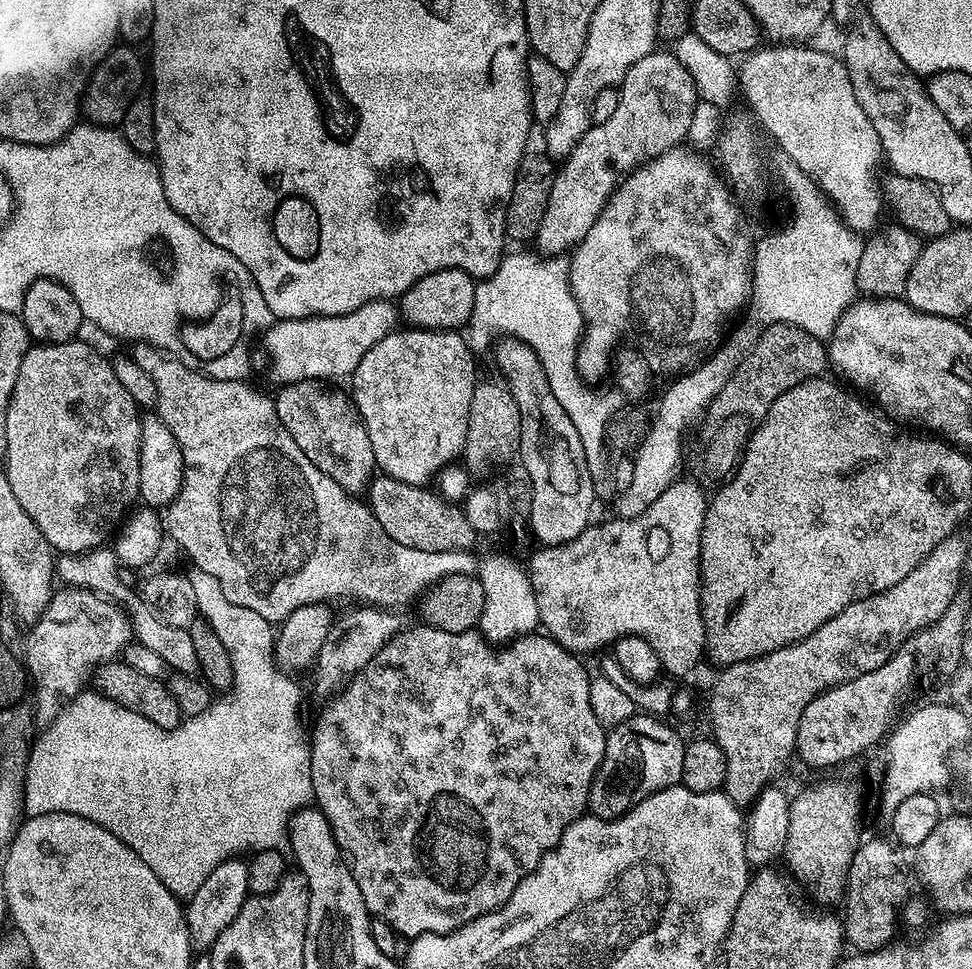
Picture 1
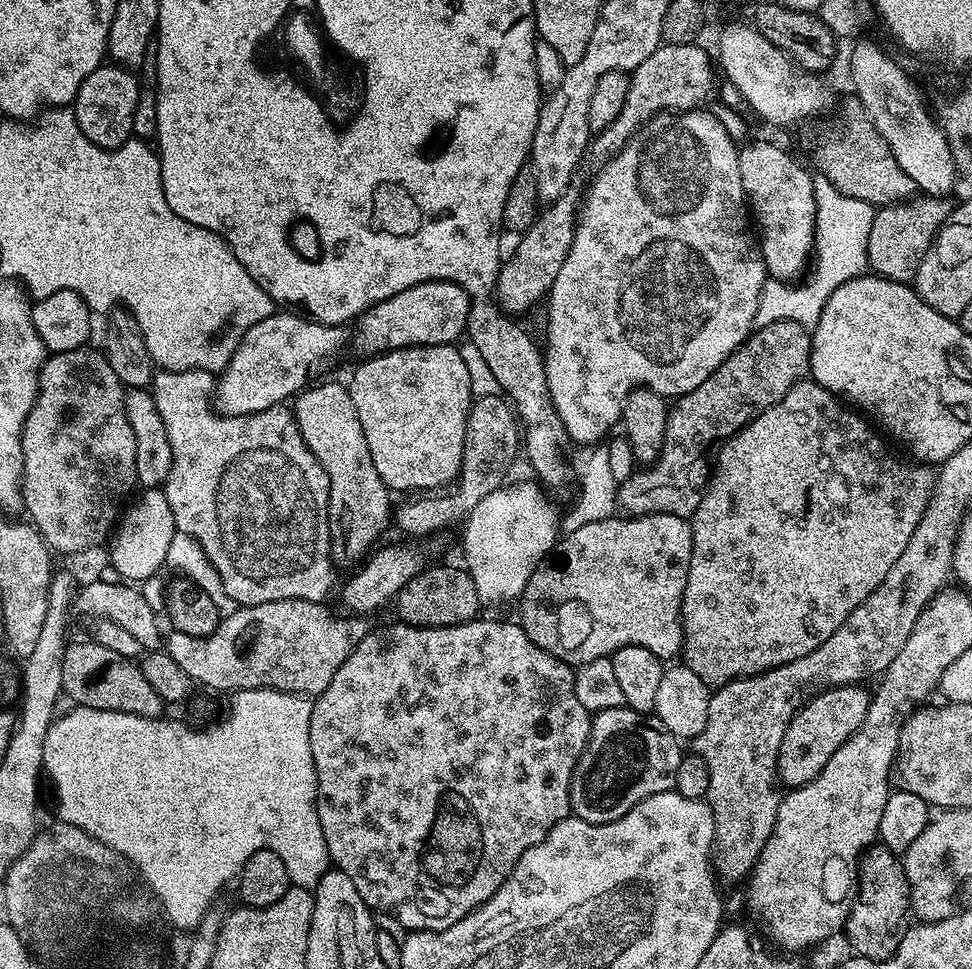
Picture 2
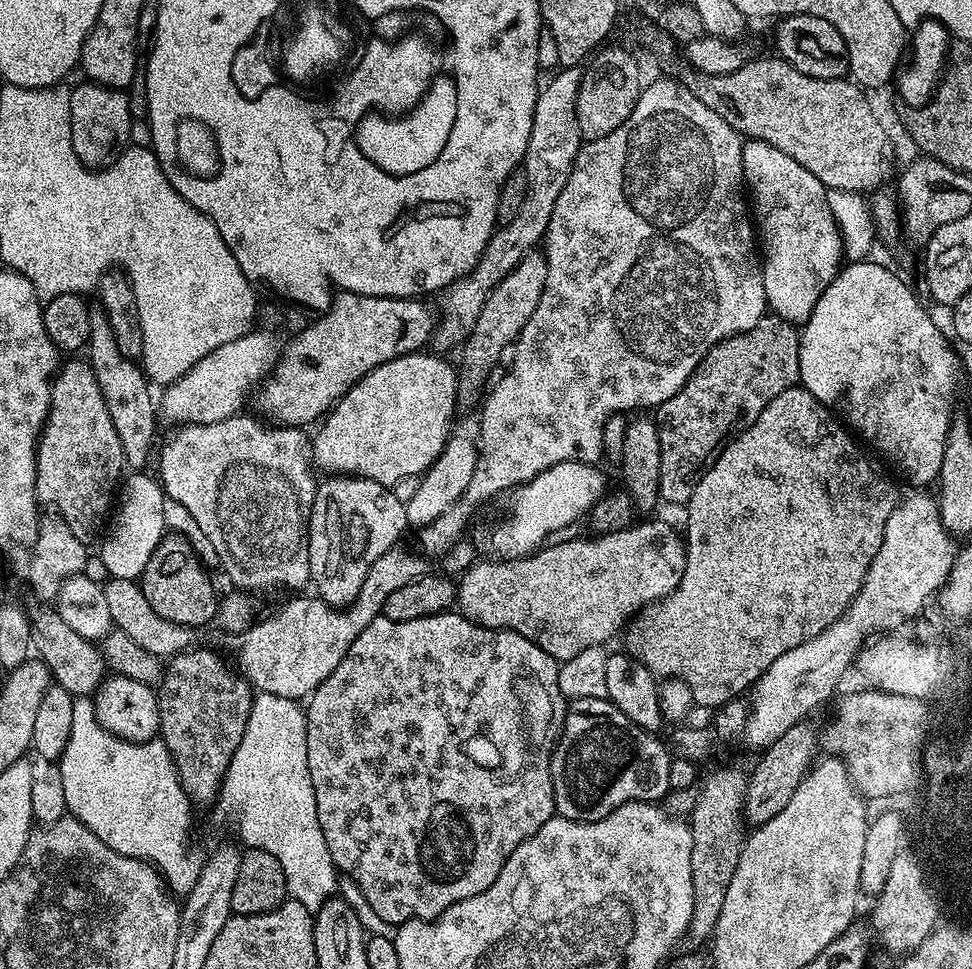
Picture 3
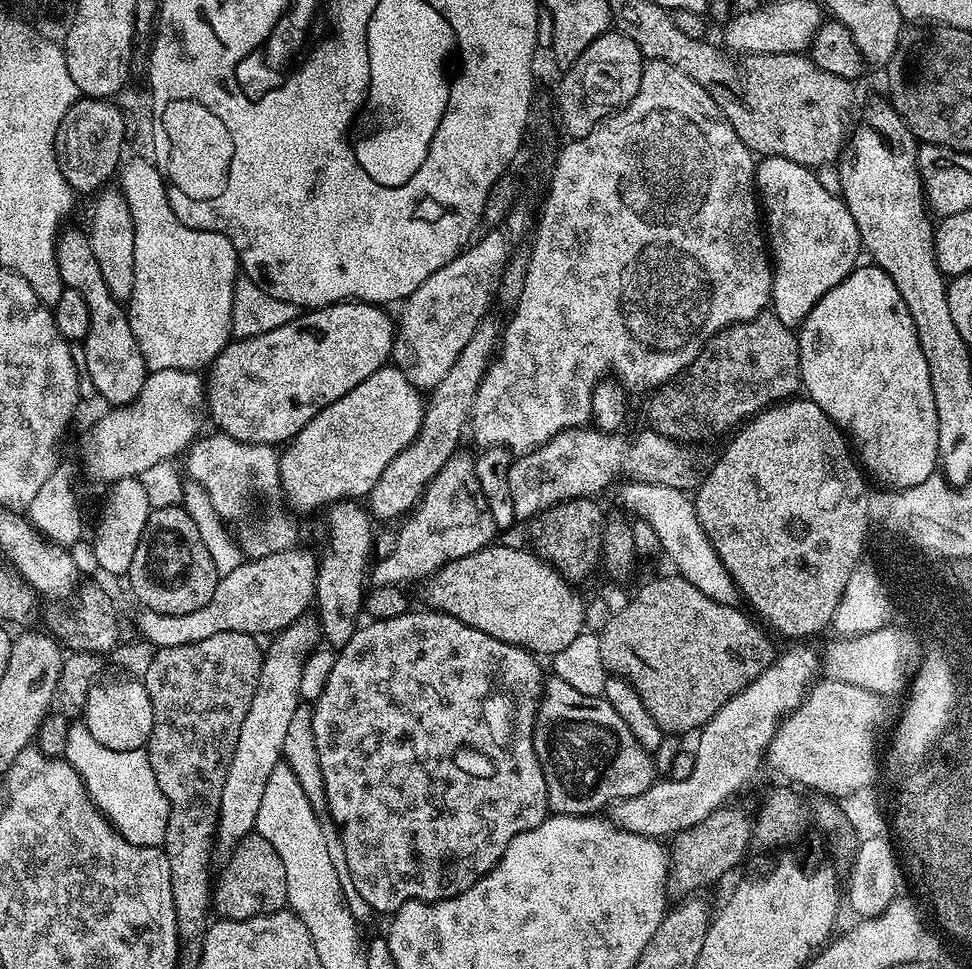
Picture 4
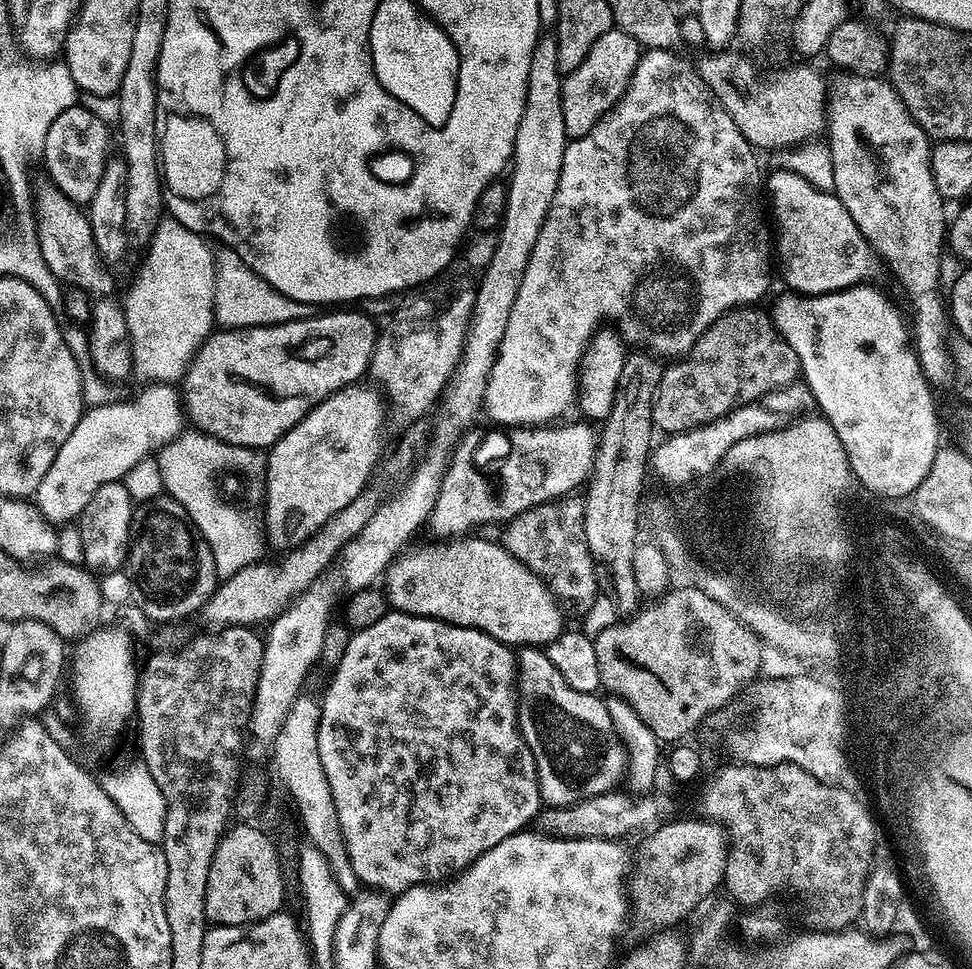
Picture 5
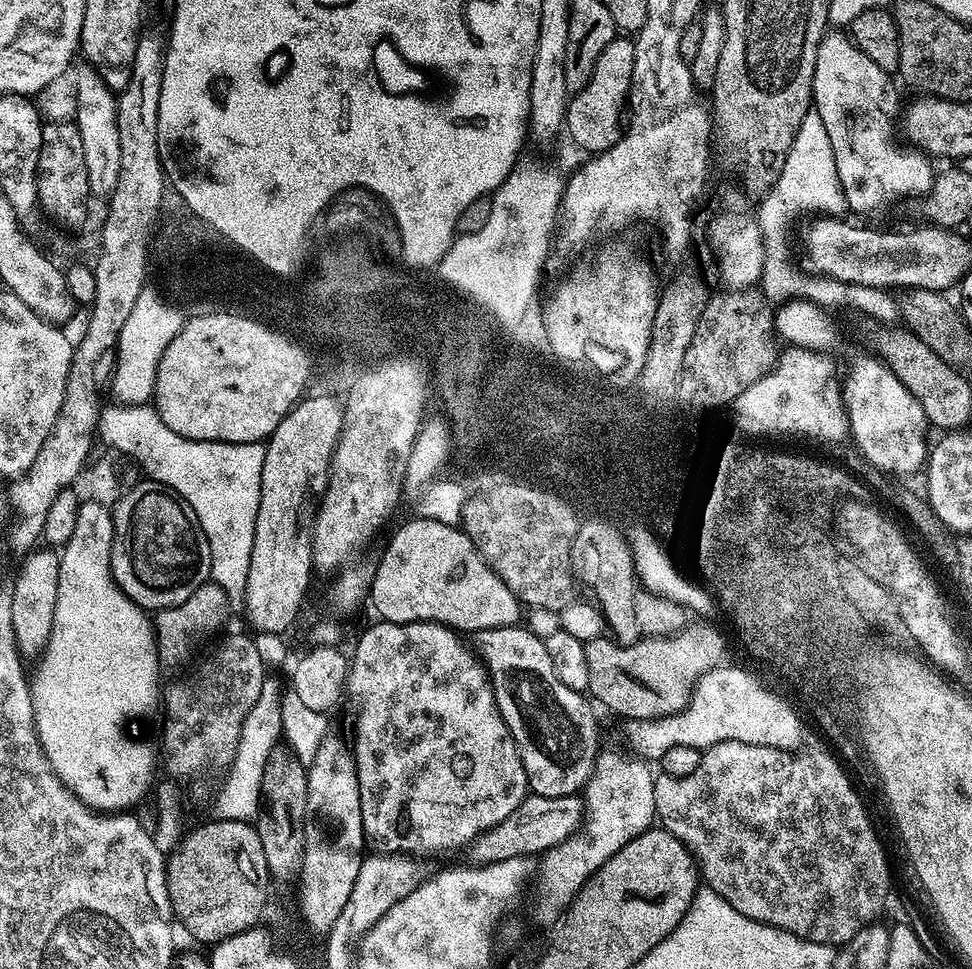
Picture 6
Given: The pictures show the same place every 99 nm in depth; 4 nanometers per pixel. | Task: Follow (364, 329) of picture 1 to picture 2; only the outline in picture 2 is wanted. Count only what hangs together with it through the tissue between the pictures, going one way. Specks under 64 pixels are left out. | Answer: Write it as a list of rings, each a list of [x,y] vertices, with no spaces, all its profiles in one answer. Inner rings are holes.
[[[292,310],[273,311],[272,315],[243,333],[244,341],[235,345],[232,355],[228,358],[227,367],[219,373],[214,389],[215,395],[220,395],[219,411],[225,416],[245,416],[291,401],[309,383],[308,375],[343,346],[344,331],[340,326],[317,324],[307,315],[297,314]]]

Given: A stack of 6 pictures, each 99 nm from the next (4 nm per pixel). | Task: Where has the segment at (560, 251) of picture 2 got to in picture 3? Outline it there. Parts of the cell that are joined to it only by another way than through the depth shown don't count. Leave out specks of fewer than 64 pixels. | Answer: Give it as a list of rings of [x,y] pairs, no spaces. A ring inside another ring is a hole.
[[[533,250],[520,259],[518,266],[514,266],[514,270],[510,270],[498,282],[498,286],[494,286],[494,290],[490,290],[482,306],[482,314],[478,314],[478,322],[474,322],[474,330],[462,345],[464,357],[458,363],[456,378],[456,402],[461,409],[471,409],[481,399],[480,387],[483,386],[484,379],[503,356],[505,359],[506,353],[520,337],[522,326],[530,322],[530,314],[538,310],[538,298],[542,298],[545,282],[546,262],[543,251]]]

